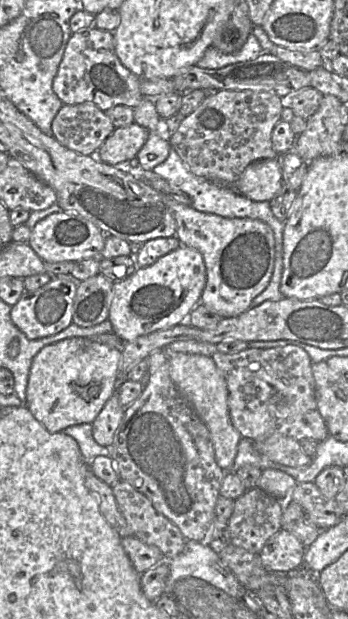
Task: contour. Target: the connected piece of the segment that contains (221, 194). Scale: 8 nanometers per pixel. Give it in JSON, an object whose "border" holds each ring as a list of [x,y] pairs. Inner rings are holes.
{"border":[[[172,147],[168,158],[163,163],[154,167],[152,172],[168,181],[171,186],[176,186],[178,189],[185,192],[191,198],[191,206],[198,211],[216,214],[226,218],[257,219],[269,225],[273,231],[275,239],[274,270],[268,286],[253,299],[251,307],[259,306],[267,300],[279,301],[284,298],[283,294],[280,292],[280,283],[284,269],[283,234],[285,222],[278,220],[274,216],[269,202],[253,201],[241,193],[235,192],[233,190],[235,185],[226,186],[216,182],[210,182],[206,178],[196,176],[187,168],[183,160]]]}

